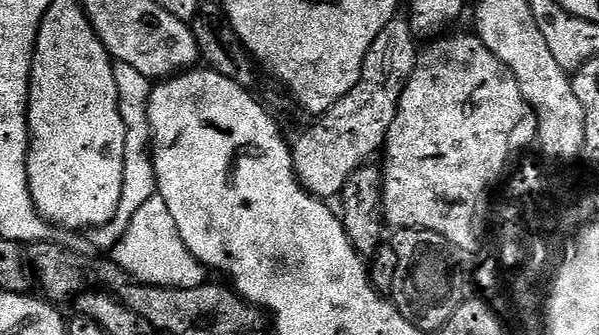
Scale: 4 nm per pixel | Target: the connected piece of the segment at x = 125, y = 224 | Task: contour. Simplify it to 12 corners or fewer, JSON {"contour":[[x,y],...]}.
{"contour":[[115,62],[125,120],[125,172],[117,216],[90,231],[111,252],[159,189],[152,154],[152,79]]}

